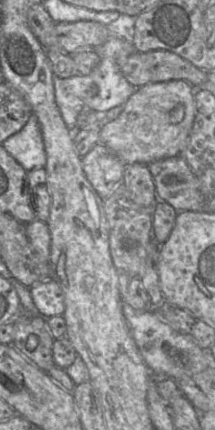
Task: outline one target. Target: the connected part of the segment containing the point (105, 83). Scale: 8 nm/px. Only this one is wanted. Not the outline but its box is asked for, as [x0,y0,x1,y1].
[53,36,136,132]

